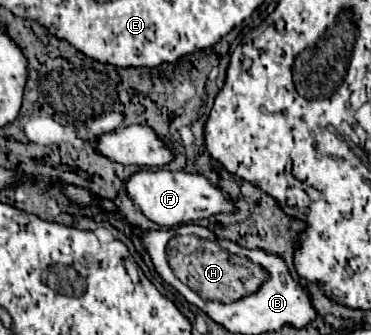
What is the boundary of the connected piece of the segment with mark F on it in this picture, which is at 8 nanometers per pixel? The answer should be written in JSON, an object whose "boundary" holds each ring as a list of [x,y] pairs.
{"boundary":[[[136,171],[126,183],[126,193],[134,201],[136,207],[154,223],[162,227],[176,227],[180,223],[190,223],[196,219],[204,219],[222,211],[234,211],[234,203],[222,193],[222,189],[214,187],[206,177],[194,173],[178,173],[178,171]]]}

